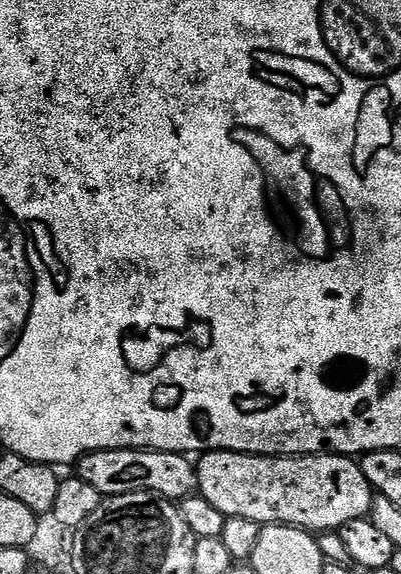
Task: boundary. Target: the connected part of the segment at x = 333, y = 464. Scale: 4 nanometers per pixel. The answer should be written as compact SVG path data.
M215 450L214 452L202 452L196 457L195 471L197 474L197 492L203 498L207 498L207 502L211 502L211 506L215 506L215 510L220 510L227 518L230 516L234 516L235 518L251 518L251 522L259 522L263 526L266 524L286 524L292 528L304 528L306 532L324 534L326 532L337 532L344 524L352 520L364 520L373 511L373 502L375 499L373 487L367 482L360 463L356 459L347 456L336 454L318 454L316 456L256 456L250 452Z

